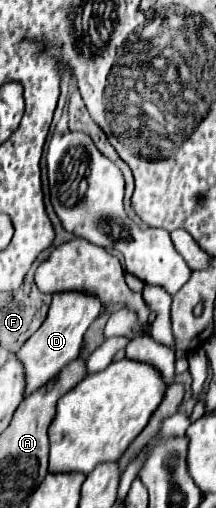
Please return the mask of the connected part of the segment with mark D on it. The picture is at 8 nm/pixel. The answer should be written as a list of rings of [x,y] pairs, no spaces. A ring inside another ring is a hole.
[[[67,291],[67,293],[55,293],[53,301],[49,305],[49,313],[43,321],[43,325],[27,339],[27,343],[17,351],[17,359],[25,367],[25,381],[27,389],[25,393],[33,393],[39,387],[43,387],[49,379],[53,379],[67,363],[79,357],[79,349],[83,343],[83,335],[89,329],[89,325],[97,319],[101,313],[101,301],[95,295],[85,295],[83,291]]]

